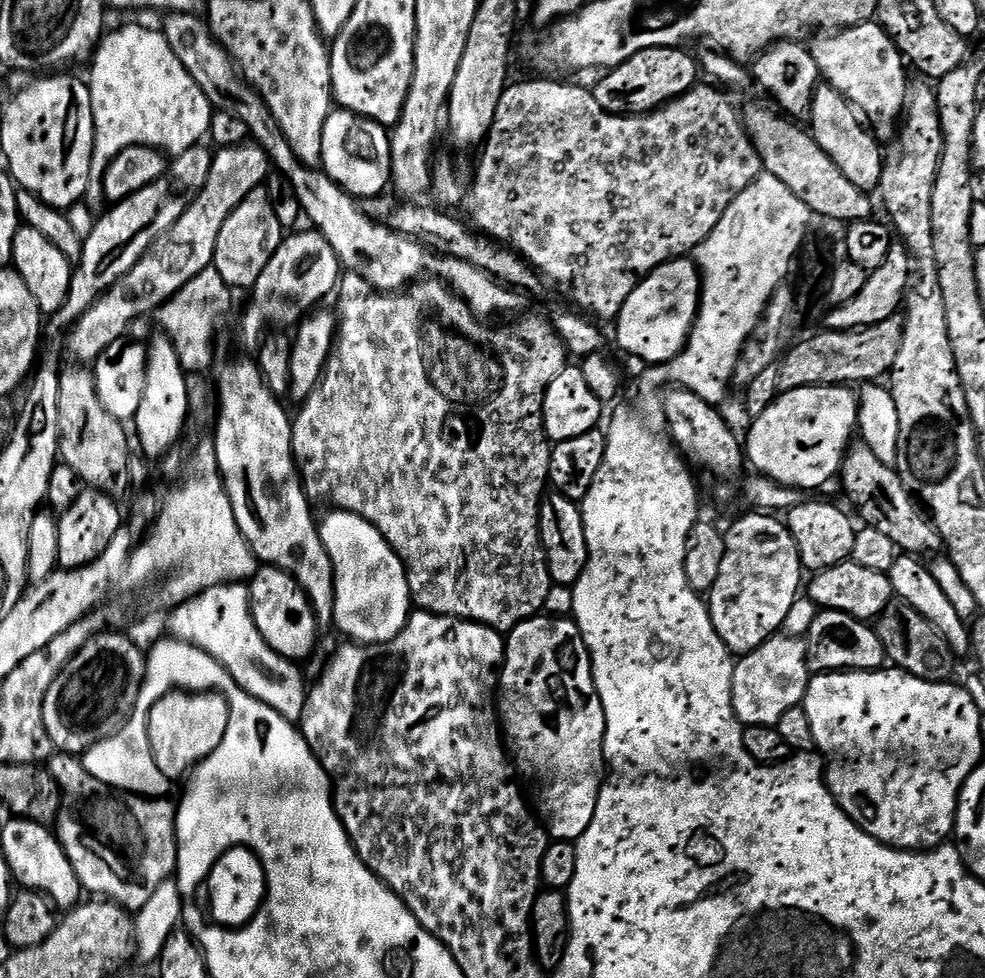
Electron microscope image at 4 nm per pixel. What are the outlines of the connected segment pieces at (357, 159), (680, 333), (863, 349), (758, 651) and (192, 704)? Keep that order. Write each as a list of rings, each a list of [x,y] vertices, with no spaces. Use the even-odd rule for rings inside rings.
[[[333,110],[322,130],[322,170],[354,197],[381,195],[392,179],[392,138],[389,129],[377,120],[367,120],[354,112]]]
[[[692,258],[667,260],[626,298],[622,310],[617,314],[616,340],[624,352],[645,360],[645,365],[669,364],[688,345],[696,315],[700,309],[700,270]]]
[[[894,315],[868,328],[855,328],[844,332],[821,330],[822,332],[809,340],[801,339],[793,343],[778,364],[780,391],[821,386],[860,386],[865,382],[876,382],[887,377],[902,346],[904,323],[899,315]]]
[[[787,634],[771,636],[766,643],[736,660],[732,679],[732,705],[741,724],[771,724],[775,726],[786,710],[801,707],[808,689],[807,639]]]
[[[175,690],[163,696],[150,712],[148,726],[153,737],[176,736],[176,756],[180,760],[199,762],[226,738],[226,726],[230,722],[228,700],[219,692],[194,692]]]

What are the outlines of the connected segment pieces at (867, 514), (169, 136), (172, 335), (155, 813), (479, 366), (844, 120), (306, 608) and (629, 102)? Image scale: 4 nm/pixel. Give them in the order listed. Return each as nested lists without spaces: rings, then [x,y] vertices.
[[[863,442],[857,443],[845,456],[839,479],[844,480],[844,492],[860,511],[863,523],[867,527],[882,530],[882,534],[890,534],[901,553],[924,554],[920,552],[941,551],[940,532],[933,524],[931,515],[921,507],[917,497],[908,491],[895,467],[880,462],[874,450],[870,450]]]
[[[128,24],[117,32],[109,31],[103,37],[102,43],[94,53],[92,64],[92,80],[87,81],[92,95],[92,113],[94,114],[94,130],[96,145],[92,155],[93,177],[103,177],[110,162],[122,150],[135,144],[150,144],[161,149],[176,148],[177,153],[185,152],[187,148],[197,147],[200,140],[212,128],[214,109],[212,104],[202,94],[198,82],[190,78],[186,66],[178,62],[170,42],[164,37],[163,31],[143,28],[140,24]]]
[[[213,266],[202,270],[182,290],[178,290],[161,308],[158,309],[163,333],[171,340],[178,354],[178,362],[188,374],[204,374],[212,364],[212,339],[216,336],[216,327],[220,319],[228,312],[232,304],[233,289],[222,278],[222,274]]]
[[[76,754],[53,755],[47,761],[46,768],[62,793],[60,814],[54,825],[56,839],[70,858],[80,879],[81,889],[85,893],[92,892],[88,894],[93,897],[112,900],[129,910],[146,906],[146,902],[154,898],[154,890],[158,890],[162,882],[173,879],[176,871],[177,805],[168,800],[160,800],[164,798],[145,798],[109,788],[91,776],[83,759]]]
[[[348,272],[338,285],[339,296],[338,339],[334,351],[324,367],[324,375],[316,383],[314,391],[299,405],[300,413],[295,413],[292,422],[292,449],[304,482],[304,492],[313,502],[329,500],[332,503],[329,505],[341,511],[366,518],[384,535],[408,570],[412,603],[417,609],[437,612],[439,616],[475,620],[501,634],[511,632],[522,621],[537,615],[548,595],[554,591],[548,559],[540,542],[540,504],[550,484],[548,471],[553,449],[544,433],[544,399],[550,382],[554,382],[569,363],[568,349],[551,319],[521,315],[517,324],[491,328],[488,325],[491,323],[477,316],[467,302],[439,278],[421,279],[398,292],[383,292],[373,288],[363,274]]]
[[[821,83],[812,99],[810,133],[817,140],[818,146],[833,159],[834,165],[842,170],[842,174],[854,186],[860,187],[867,193],[879,189],[882,170],[886,163],[885,153],[884,156],[880,153],[881,141],[869,131],[865,121],[849,104],[847,98],[838,94],[838,90],[834,90],[828,84]]]
[[[264,566],[257,571],[250,581],[252,594],[252,617],[268,645],[287,660],[304,662],[313,655],[316,648],[316,611],[308,601],[308,595],[289,572],[281,568]]]
[[[680,46],[642,50],[617,68],[605,71],[601,75],[604,77],[591,89],[598,106],[602,106],[602,110],[617,114],[643,114],[654,112],[671,100],[684,96],[698,84],[697,57],[683,52],[684,50]]]

